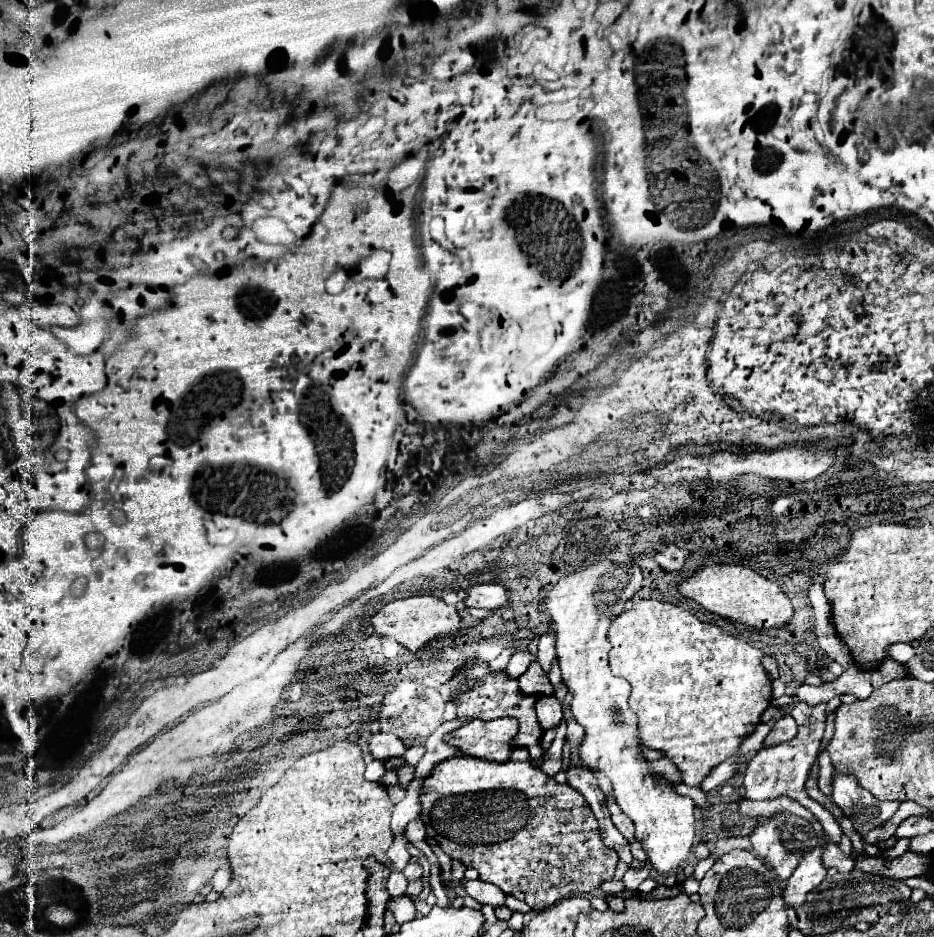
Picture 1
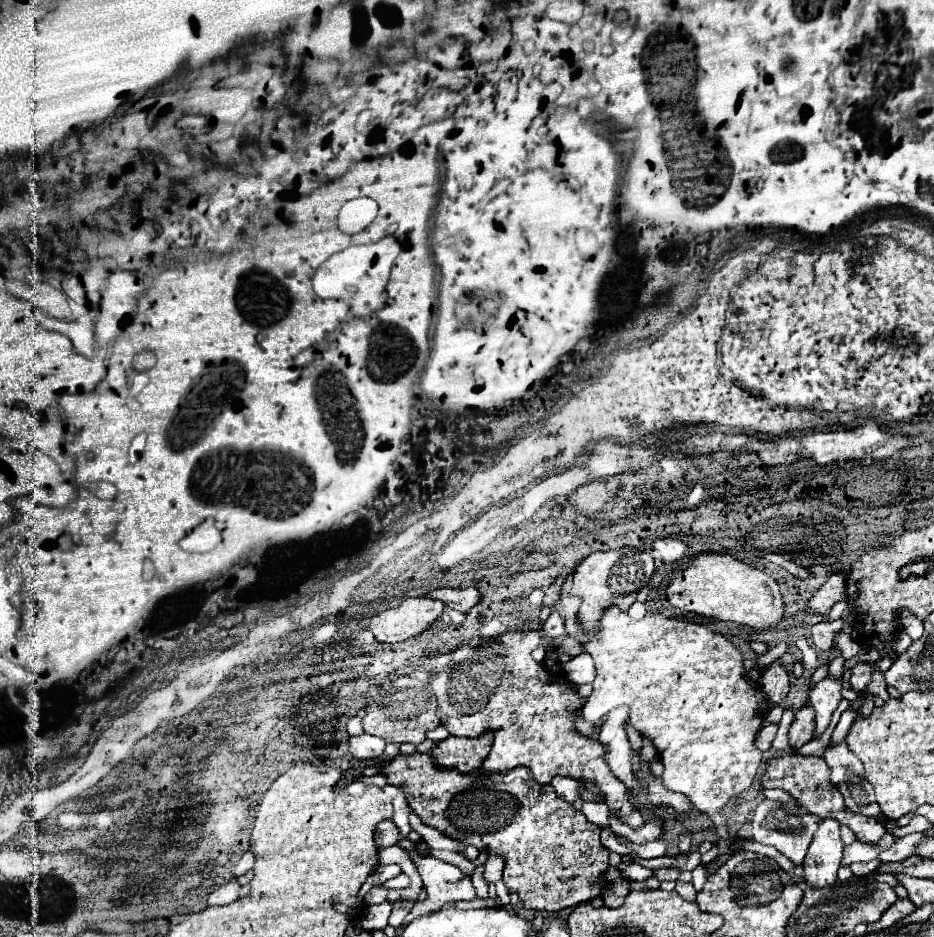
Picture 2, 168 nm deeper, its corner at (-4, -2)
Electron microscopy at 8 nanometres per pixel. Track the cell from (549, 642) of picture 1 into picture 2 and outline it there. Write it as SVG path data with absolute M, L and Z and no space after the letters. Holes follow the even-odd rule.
M553 611L553 613L549 615L549 619L543 623L543 631L545 631L545 635L551 637L551 639L559 639L559 637L563 637L563 635L565 635L563 617L561 617L557 611Z

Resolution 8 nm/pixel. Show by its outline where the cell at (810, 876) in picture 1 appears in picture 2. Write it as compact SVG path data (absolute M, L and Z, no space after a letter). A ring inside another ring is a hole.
M833 819L821 821L821 825L819 825L811 845L809 845L809 851L805 855L805 861L803 861L803 881L813 889L833 885L837 879L837 869L841 867L843 849L845 849L845 845L839 837L839 821L833 821Z

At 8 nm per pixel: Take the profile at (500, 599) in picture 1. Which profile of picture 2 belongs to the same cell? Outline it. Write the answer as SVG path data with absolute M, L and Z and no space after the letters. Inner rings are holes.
M475 587L469 589L435 589L427 597L443 601L449 609L457 609L461 613L467 613L473 605L481 601L481 593Z

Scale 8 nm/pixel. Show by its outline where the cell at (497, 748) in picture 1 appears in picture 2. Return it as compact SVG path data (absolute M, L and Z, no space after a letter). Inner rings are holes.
M485 731L475 739L465 737L447 737L439 745L433 747L433 757L441 767L453 767L461 773L477 771L487 759L493 745L493 731Z

